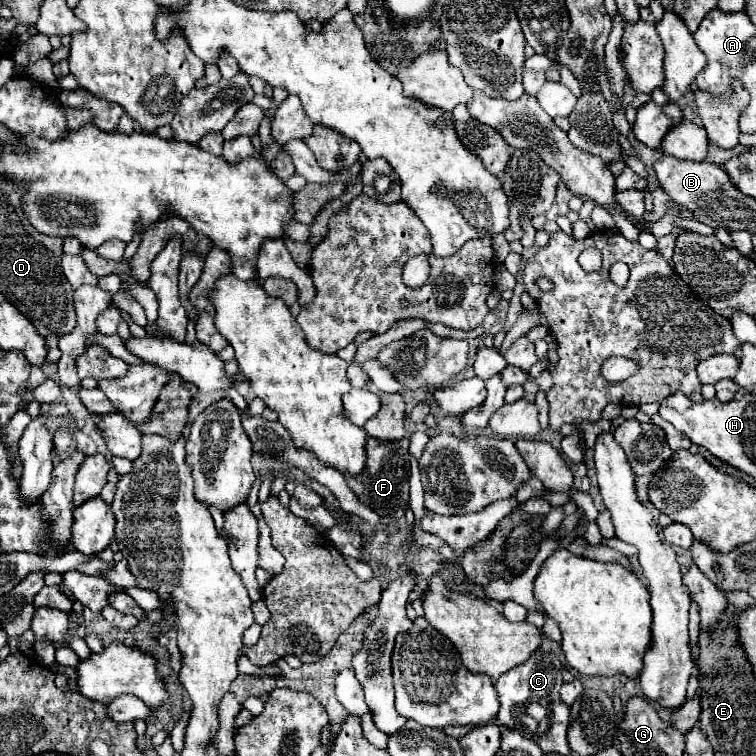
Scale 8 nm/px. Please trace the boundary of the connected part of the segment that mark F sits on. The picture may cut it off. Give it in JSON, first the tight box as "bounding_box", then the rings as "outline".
{"bounding_box":[346,438,410,520],"outline":[[[368,438],[366,444],[366,454],[368,454],[368,464],[362,472],[362,476],[350,480],[346,476],[348,486],[354,490],[360,502],[370,506],[376,514],[388,520],[402,520],[404,512],[408,508],[408,480],[410,480],[410,462],[408,462],[408,440],[400,440],[394,444],[378,444],[376,440]]]}

